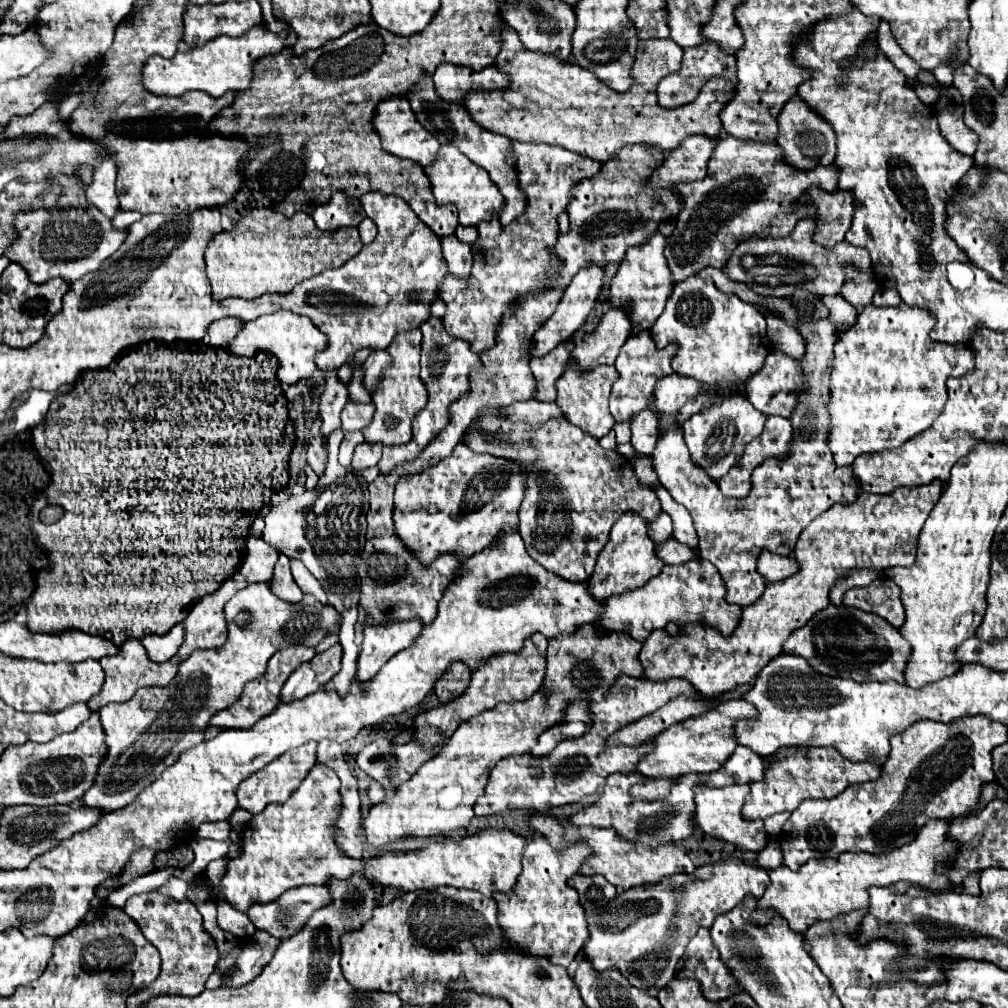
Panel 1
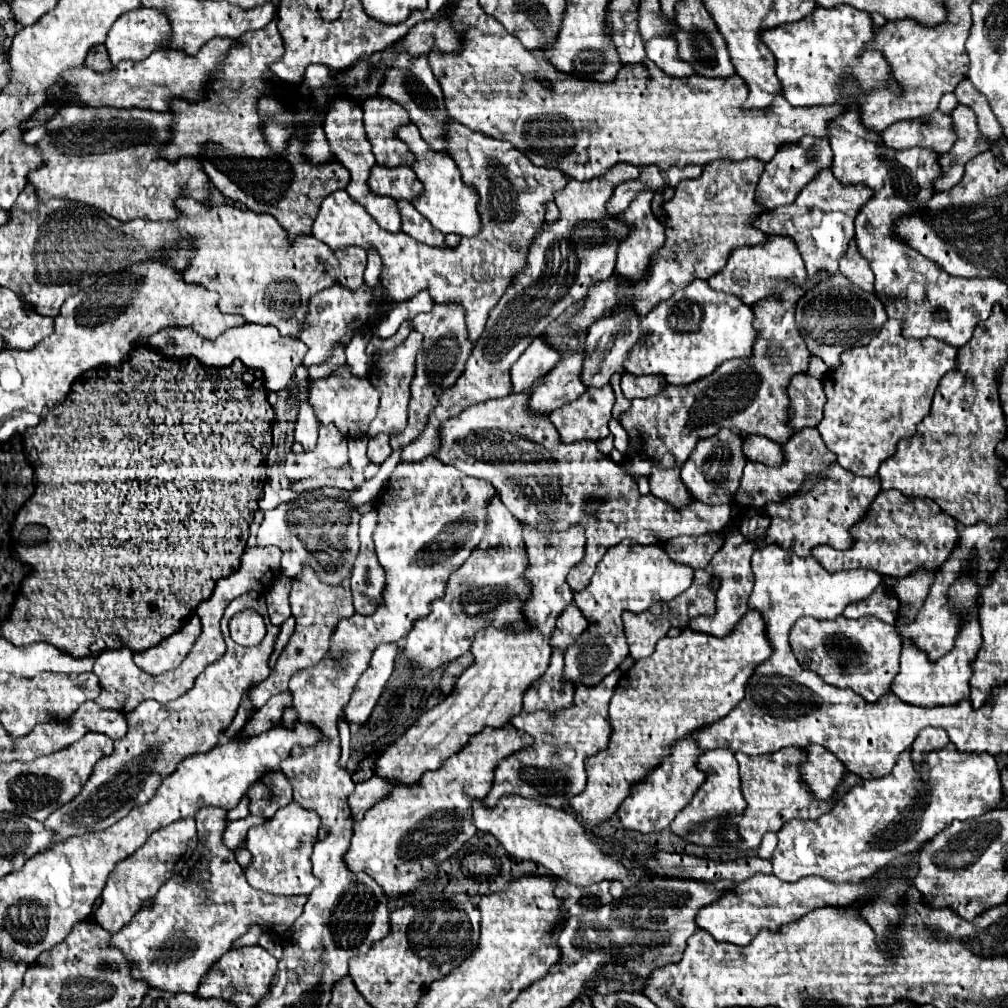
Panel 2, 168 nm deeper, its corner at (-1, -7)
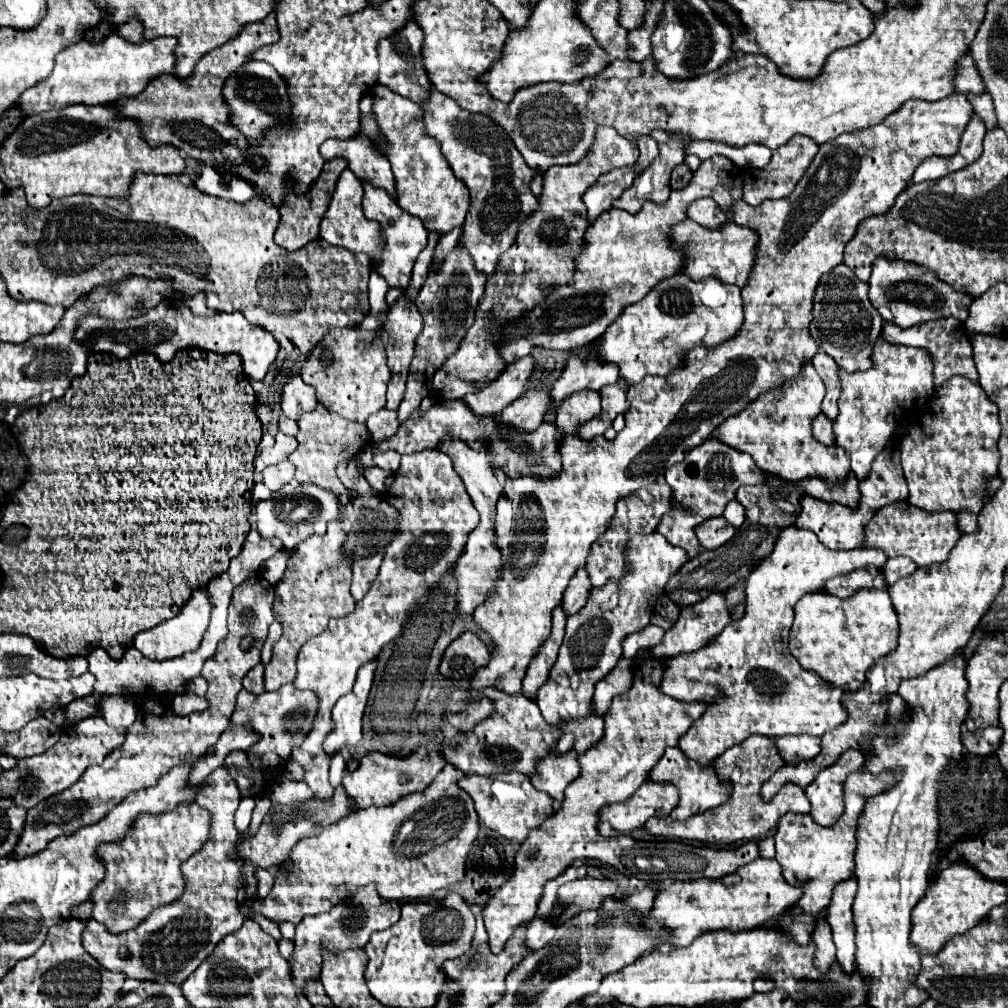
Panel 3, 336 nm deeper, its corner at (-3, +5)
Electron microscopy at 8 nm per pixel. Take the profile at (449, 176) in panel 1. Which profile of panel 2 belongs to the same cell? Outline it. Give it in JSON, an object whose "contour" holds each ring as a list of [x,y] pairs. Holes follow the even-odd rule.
{"contour":[[[410,122],[408,126],[402,126],[398,130],[398,138],[402,138],[412,154],[416,156],[416,162],[412,164],[412,170],[416,172],[418,180],[424,184],[424,192],[420,198],[416,198],[412,204],[414,208],[430,220],[434,228],[438,228],[444,234],[460,234],[460,236],[476,236],[482,228],[480,214],[478,214],[478,192],[472,186],[466,186],[462,182],[462,176],[458,174],[456,162],[448,154],[438,154],[426,146],[426,142],[420,138],[418,128]]]}

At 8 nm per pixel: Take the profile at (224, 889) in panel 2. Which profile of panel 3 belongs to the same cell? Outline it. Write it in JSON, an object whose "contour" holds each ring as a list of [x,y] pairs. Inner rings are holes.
{"contour":[[[220,766],[200,784],[200,794],[196,794],[196,804],[212,814],[212,838],[204,848],[190,856],[182,864],[186,876],[186,892],[180,900],[156,908],[144,922],[126,934],[110,934],[100,922],[88,918],[82,946],[86,952],[100,962],[106,970],[116,970],[134,980],[152,982],[172,982],[182,984],[214,950],[214,946],[226,936],[236,932],[244,916],[240,914],[236,894],[242,886],[242,862],[230,860],[238,830],[234,828],[234,812],[238,808],[240,796],[230,774]]]}

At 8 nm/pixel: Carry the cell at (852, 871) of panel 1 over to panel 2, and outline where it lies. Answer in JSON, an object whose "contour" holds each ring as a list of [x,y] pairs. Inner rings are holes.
{"contour":[[[882,872],[874,874],[874,878],[868,878],[866,882],[856,882],[856,884],[854,882],[834,884],[818,876],[806,876],[794,884],[786,884],[774,874],[754,874],[746,882],[740,882],[732,890],[724,892],[724,896],[718,902],[704,906],[698,912],[696,924],[698,928],[708,930],[718,942],[746,946],[754,936],[758,936],[758,930],[778,932],[784,924],[798,920],[802,914],[808,914],[814,908],[850,906],[858,900],[864,900],[866,892],[872,892],[874,886],[880,884],[880,874]]]}

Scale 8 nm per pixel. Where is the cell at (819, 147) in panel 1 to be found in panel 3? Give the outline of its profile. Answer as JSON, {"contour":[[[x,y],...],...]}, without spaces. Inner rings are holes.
{"contour":[[[796,136],[792,138],[788,144],[780,146],[774,154],[772,154],[772,160],[766,168],[762,170],[752,170],[752,174],[746,174],[744,176],[744,188],[742,188],[742,198],[752,204],[752,206],[758,206],[760,202],[764,202],[766,198],[786,198],[792,188],[796,186],[796,182],[804,176],[806,168],[810,166],[812,158],[816,156],[818,152],[818,144],[812,142],[810,138],[806,136]]]}

